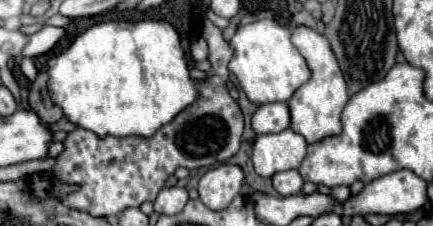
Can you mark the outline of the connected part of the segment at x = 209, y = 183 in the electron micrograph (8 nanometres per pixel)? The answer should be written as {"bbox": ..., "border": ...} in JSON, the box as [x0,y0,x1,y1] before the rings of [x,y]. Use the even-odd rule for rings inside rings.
{"bbox":[198,164,244,210],"border":[[[222,164],[208,170],[198,182],[198,196],[210,210],[224,210],[240,194],[244,172],[236,164]]]}

